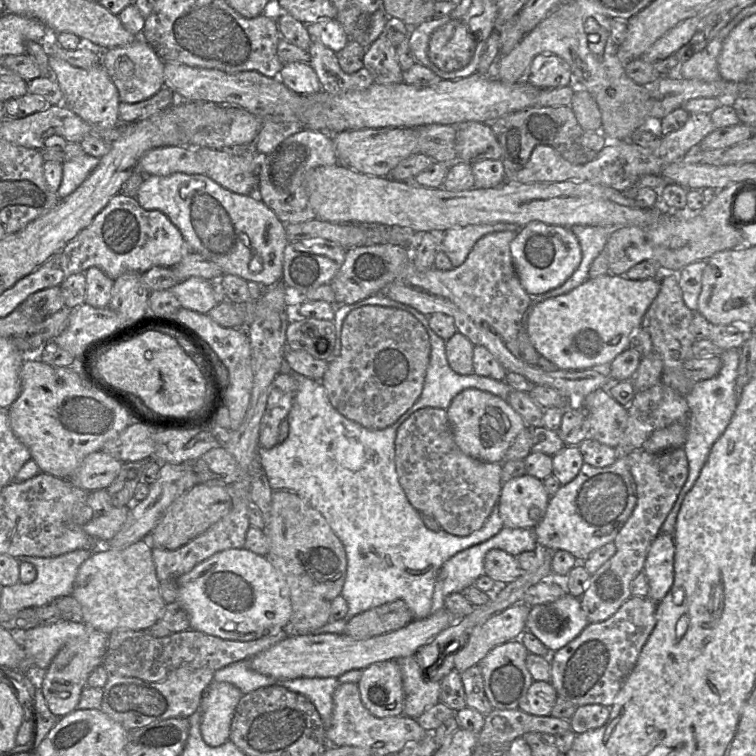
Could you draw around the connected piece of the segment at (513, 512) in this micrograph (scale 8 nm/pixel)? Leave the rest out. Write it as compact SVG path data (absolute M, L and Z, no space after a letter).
M527 473L503 483L498 506L504 526L533 529L543 519L549 498L543 481Z

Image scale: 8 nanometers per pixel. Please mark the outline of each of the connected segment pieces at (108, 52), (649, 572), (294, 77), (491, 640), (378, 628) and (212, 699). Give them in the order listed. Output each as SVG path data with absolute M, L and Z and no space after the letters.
M142 38L128 45L115 48L101 48L102 65L115 84L121 102L136 104L156 94L164 86L164 61Z
M659 533L652 541L642 571L649 584L648 597L659 603L674 581L674 536Z
M292 62L284 64L278 79L290 90L300 95L310 95L321 90L318 77L309 63Z
M525 603L510 606L475 627L466 644L457 652L454 670L462 673L479 662L496 646L520 639L526 630L530 607Z
M395 600L355 615L347 622L343 633L354 639L367 639L400 629L413 620L408 605Z
M228 682L212 683L207 687L201 703L201 734L211 747L219 747L230 738L234 712L243 696L235 685Z

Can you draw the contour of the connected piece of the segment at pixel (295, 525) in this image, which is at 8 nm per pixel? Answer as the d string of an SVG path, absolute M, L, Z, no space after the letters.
M274 490L269 520L264 531L268 541L266 557L285 578L291 601L289 634L314 634L331 620L331 603L341 594L347 571L344 545L325 517L298 494Z

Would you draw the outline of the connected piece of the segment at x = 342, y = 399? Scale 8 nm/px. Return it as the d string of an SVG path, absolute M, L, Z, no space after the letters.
M379 305L361 306L351 310L345 317L342 324L340 354L336 358L331 358L328 361L328 366L325 374L321 379L321 383L326 390L331 404L343 416L369 429L384 429L394 424L399 419L399 417L404 414L420 397L424 386L426 370L430 360L430 350L431 345L427 331L425 330L422 323L409 312L398 308Z

